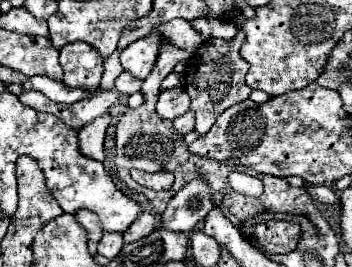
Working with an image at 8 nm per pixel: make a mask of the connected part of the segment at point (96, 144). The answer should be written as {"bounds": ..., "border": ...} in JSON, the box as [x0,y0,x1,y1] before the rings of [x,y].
{"bounds":[78,112,112,160],"border":[[[106,112],[78,132],[80,152],[84,156],[92,158],[92,154],[94,154],[96,160],[104,160],[104,146],[102,144],[104,144],[104,134],[110,124],[110,118],[112,118],[112,112]]]}

